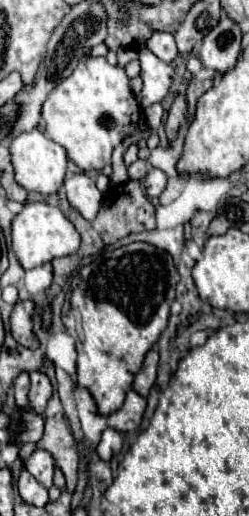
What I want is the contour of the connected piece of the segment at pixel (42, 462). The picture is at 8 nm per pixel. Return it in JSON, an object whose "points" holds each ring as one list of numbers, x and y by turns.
{"points":[[35,449,33,455,25,461,25,469,47,489,53,485,53,467,55,461,45,449]]}

